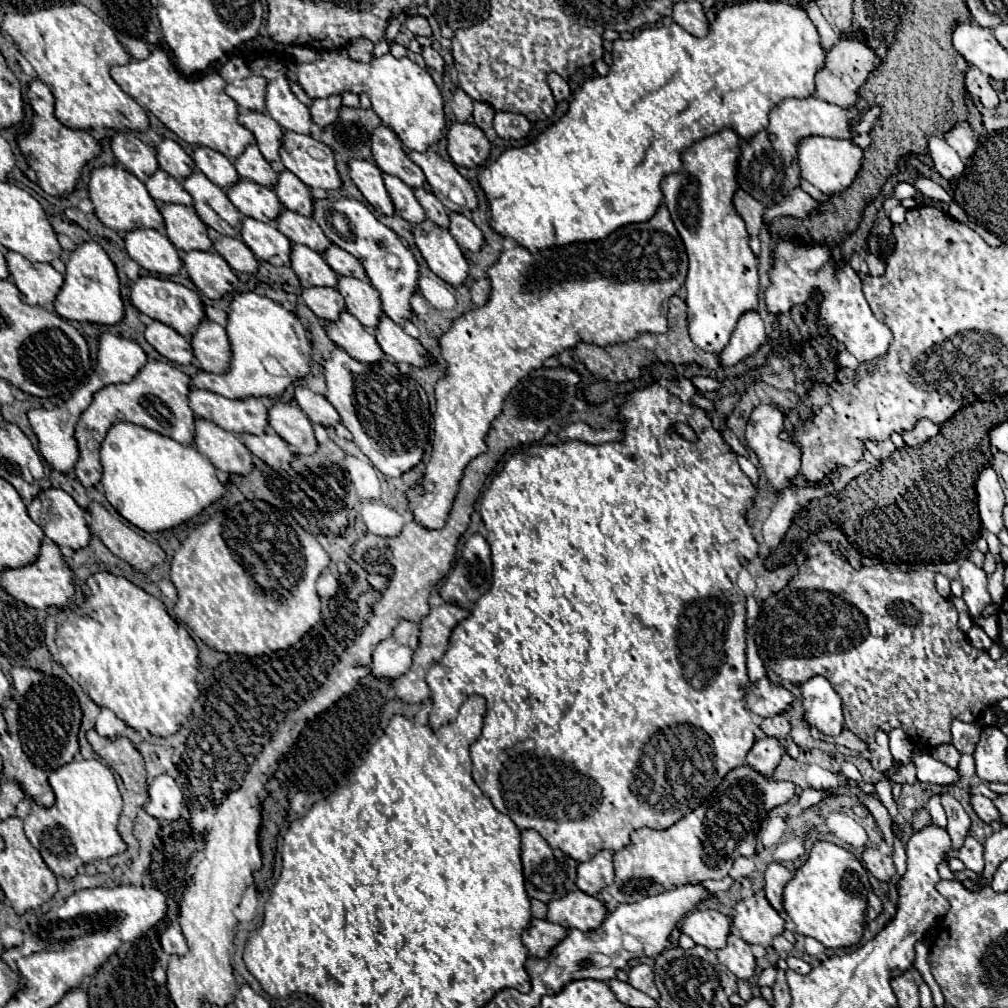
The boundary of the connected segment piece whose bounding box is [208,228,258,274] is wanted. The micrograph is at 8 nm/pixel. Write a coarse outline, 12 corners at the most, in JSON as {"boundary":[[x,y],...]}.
{"boundary":[[212,228],[214,250],[232,270],[258,272],[254,252],[240,238],[222,236]]}

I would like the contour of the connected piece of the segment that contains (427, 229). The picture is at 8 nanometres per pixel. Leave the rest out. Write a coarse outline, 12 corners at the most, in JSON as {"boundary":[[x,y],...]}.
{"boundary":[[424,220],[412,232],[436,276],[468,280],[468,262],[446,228]]}

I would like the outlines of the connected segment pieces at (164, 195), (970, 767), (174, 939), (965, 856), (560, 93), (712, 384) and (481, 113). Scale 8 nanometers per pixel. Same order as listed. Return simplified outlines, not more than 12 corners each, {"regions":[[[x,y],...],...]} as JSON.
{"regions":[[[164,170],[146,182],[150,196],[164,204],[194,206],[182,182]],[[974,756],[960,758],[962,780],[956,786],[968,788],[974,776]],[[168,926],[160,936],[166,954],[188,952],[184,934]],[[966,836],[958,858],[972,872],[984,870],[982,844]],[[548,74],[546,84],[556,102],[570,96],[568,82],[558,74]],[[694,376],[694,384],[700,392],[714,392],[720,388],[718,380]],[[474,102],[474,122],[484,132],[492,128],[494,108]]]}

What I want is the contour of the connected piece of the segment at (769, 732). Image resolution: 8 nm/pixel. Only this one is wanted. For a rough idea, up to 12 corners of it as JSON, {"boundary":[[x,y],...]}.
{"boundary":[[786,714],[766,718],[762,730],[766,736],[788,738],[790,720]]}

